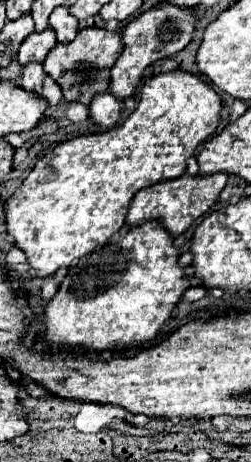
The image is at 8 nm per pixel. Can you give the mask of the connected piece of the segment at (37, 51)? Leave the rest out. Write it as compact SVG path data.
M47 27L41 33L33 31L21 43L17 59L19 59L21 65L25 65L29 61L39 61L41 63L45 59L45 55L51 51L51 47L55 47L55 43L57 43L57 37L55 37L55 31L51 31L51 27Z

